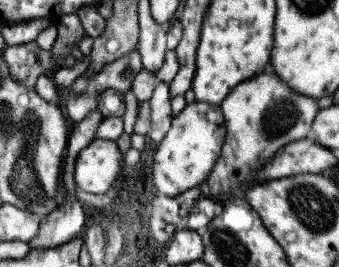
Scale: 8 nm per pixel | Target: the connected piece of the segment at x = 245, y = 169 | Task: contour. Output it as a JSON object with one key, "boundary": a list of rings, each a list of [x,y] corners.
{"boundary":[[[268,73],[236,85],[220,102],[219,108],[224,118],[225,134],[219,156],[204,183],[210,196],[221,201],[233,196],[241,183],[247,183],[257,175],[253,165],[256,165],[258,155],[266,157],[277,153],[290,141],[310,138],[311,123],[318,111],[316,99],[292,91],[276,75]]]}

